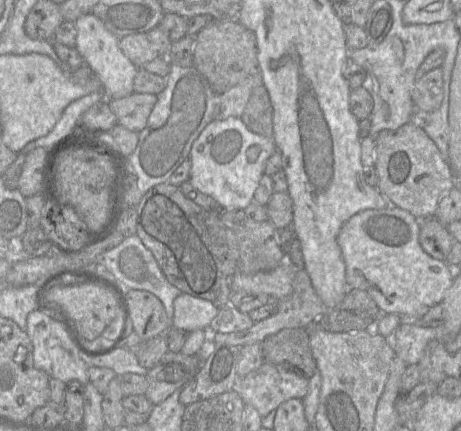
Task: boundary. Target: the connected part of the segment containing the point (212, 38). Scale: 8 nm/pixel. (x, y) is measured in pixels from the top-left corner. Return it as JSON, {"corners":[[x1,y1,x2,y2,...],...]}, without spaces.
{"corners":[[236,18,213,20,195,36,193,66,207,79,216,94,222,94,248,76,260,72,256,36]]}

